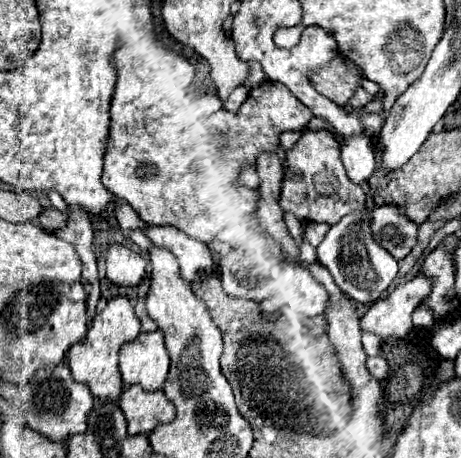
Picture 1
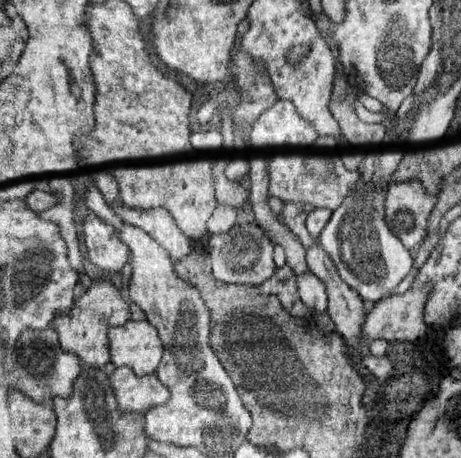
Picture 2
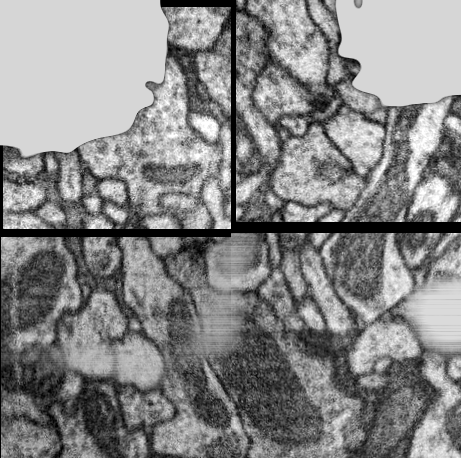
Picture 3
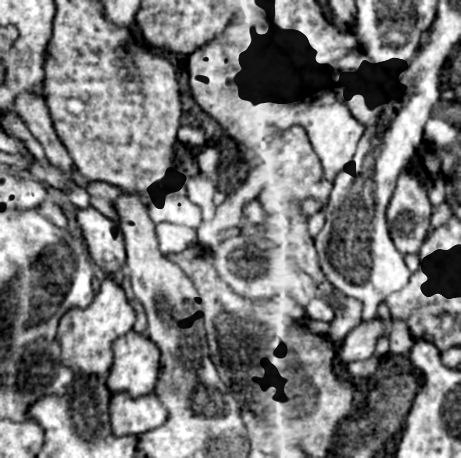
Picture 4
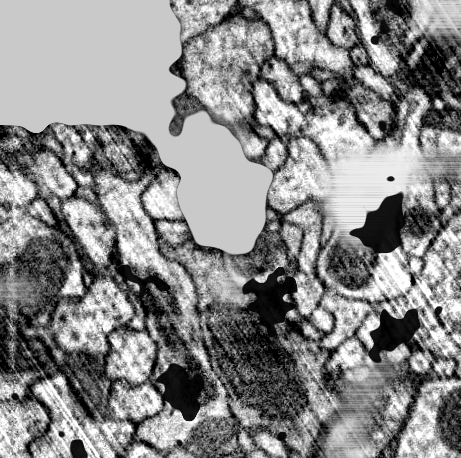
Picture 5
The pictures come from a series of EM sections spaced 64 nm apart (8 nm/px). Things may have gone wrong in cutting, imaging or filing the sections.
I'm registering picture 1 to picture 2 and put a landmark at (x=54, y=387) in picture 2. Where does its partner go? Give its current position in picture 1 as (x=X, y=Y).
(x=63, y=419)

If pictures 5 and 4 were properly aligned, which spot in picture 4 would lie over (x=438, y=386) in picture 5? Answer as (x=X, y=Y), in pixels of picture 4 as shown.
(x=438, y=378)

